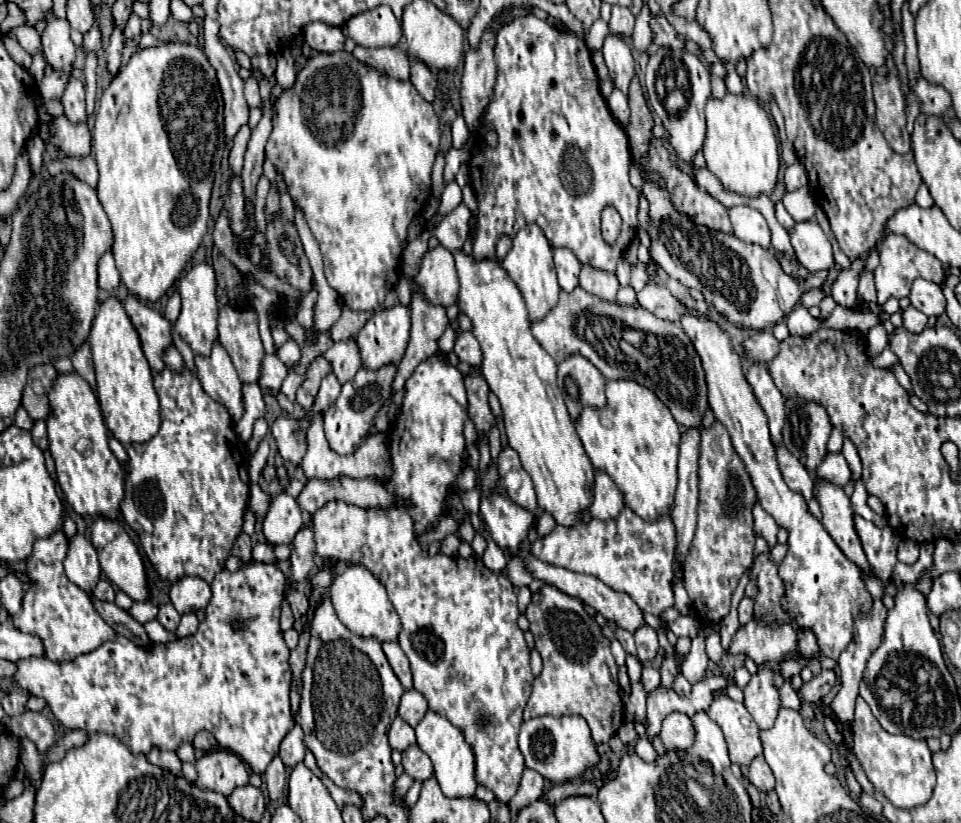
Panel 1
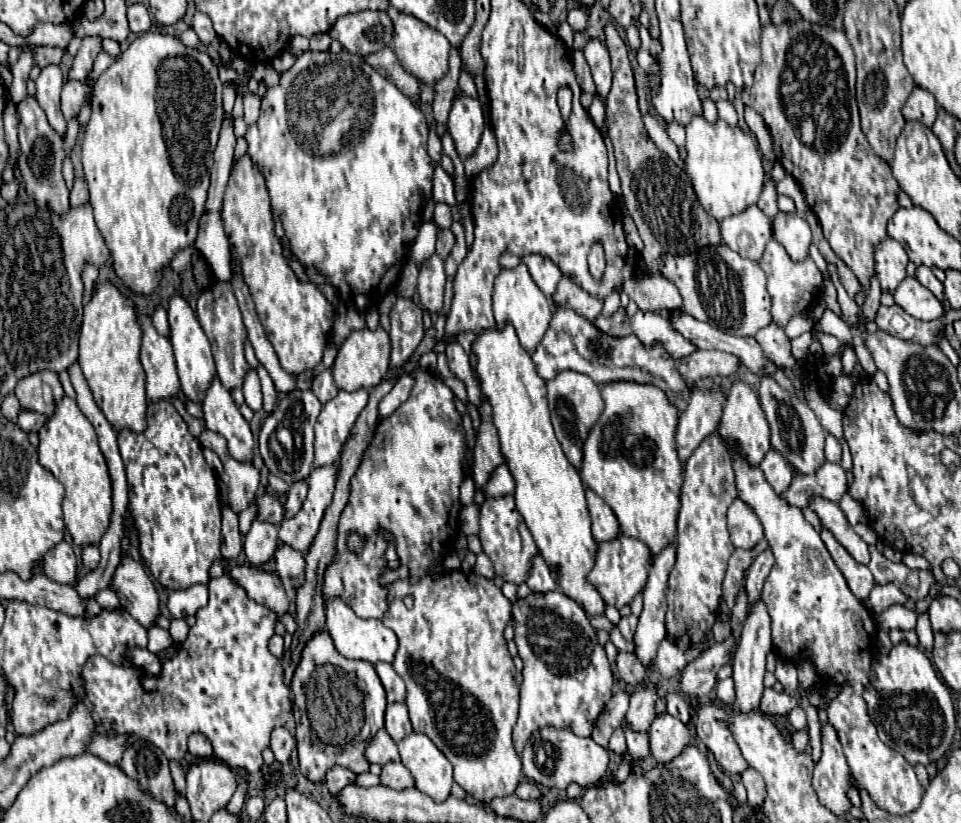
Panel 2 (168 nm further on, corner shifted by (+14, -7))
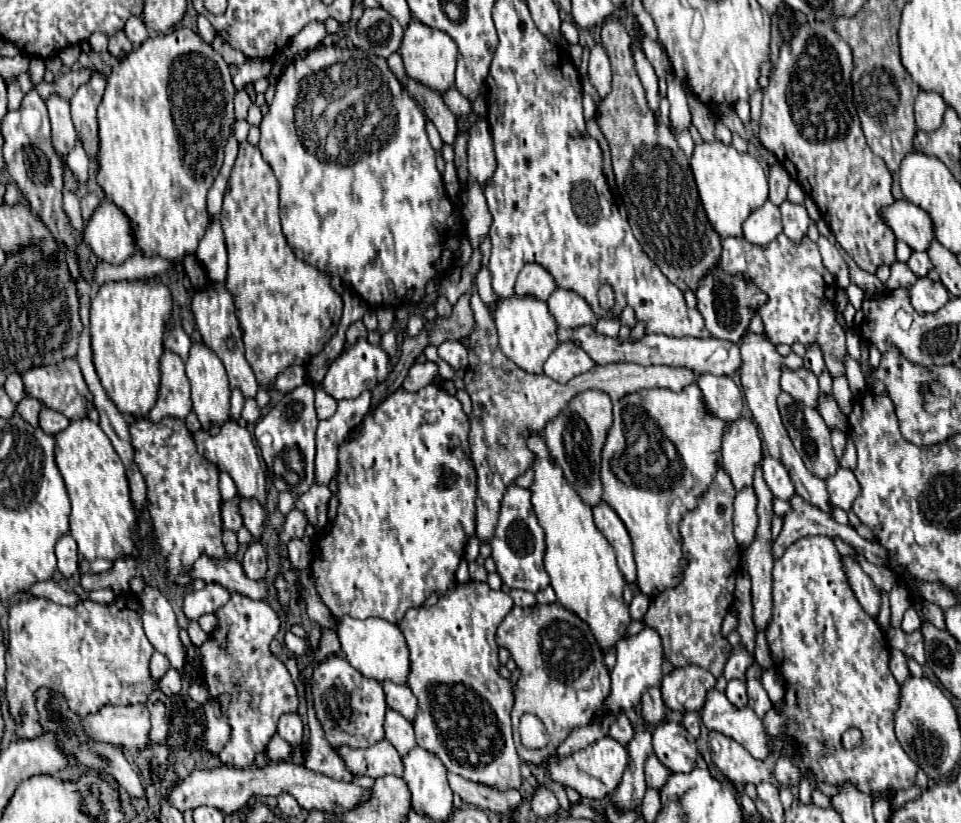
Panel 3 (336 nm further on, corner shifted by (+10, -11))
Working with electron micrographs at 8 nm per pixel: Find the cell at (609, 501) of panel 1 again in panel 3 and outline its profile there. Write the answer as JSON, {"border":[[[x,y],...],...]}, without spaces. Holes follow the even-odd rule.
{"border":[[[600,502],[598,506],[594,506],[592,512],[594,512],[594,522],[596,522],[598,530],[606,536],[606,540],[610,542],[610,546],[616,552],[620,572],[624,574],[626,582],[632,584],[632,594],[638,596],[640,590],[636,584],[636,564],[632,558],[632,542],[630,542],[626,526],[622,524],[618,514],[606,502]]]}

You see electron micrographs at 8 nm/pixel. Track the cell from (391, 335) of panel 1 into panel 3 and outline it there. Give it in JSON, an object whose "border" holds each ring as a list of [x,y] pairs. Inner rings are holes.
{"border":[[[362,338],[354,346],[350,346],[346,352],[342,352],[338,360],[330,364],[328,374],[322,380],[322,388],[326,388],[326,392],[330,392],[330,396],[334,396],[336,400],[358,398],[364,390],[374,390],[378,384],[382,384],[388,378],[388,374],[390,374],[390,358],[386,350]]]}

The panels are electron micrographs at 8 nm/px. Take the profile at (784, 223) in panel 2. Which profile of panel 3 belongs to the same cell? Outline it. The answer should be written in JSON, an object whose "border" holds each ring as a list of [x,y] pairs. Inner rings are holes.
{"border":[[[784,200],[780,204],[780,212],[782,212],[782,224],[784,224],[784,234],[798,244],[810,226],[810,216],[806,214],[806,208],[802,204],[790,204],[788,200]]]}

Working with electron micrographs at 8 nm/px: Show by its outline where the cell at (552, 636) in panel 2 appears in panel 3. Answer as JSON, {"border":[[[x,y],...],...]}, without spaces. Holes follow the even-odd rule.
{"border":[[[560,602],[536,604],[532,608],[514,606],[500,624],[496,642],[510,650],[512,658],[522,670],[522,678],[514,688],[516,700],[512,710],[518,756],[522,762],[540,764],[578,724],[588,724],[604,706],[604,700],[610,694],[610,670],[604,664],[604,650],[596,642],[590,626],[574,612],[566,610]],[[522,714],[534,714],[542,720],[550,734],[548,746],[540,750],[522,746],[518,736],[518,720]]]}

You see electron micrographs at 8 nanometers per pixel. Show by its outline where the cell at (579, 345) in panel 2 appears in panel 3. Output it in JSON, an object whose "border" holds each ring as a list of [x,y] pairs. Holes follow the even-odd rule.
{"border":[[[566,340],[560,342],[546,360],[544,374],[560,384],[566,384],[574,376],[580,376],[592,370],[594,366],[594,360],[590,360],[590,356],[580,348],[576,340]]]}

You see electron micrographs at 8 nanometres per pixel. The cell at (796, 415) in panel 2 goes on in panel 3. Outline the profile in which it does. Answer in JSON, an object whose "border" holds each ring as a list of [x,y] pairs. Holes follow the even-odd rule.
{"border":[[[780,392],[778,396],[778,410],[780,410],[780,416],[782,416],[782,422],[784,422],[784,428],[796,448],[796,452],[800,454],[800,458],[804,460],[806,468],[818,476],[818,478],[826,478],[826,476],[832,476],[836,470],[838,470],[838,460],[832,452],[832,444],[830,444],[830,430],[828,426],[824,424],[822,416],[818,414],[816,408],[808,408],[804,406],[802,402],[796,402],[790,394],[786,392]]]}

